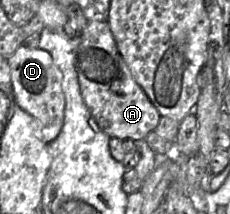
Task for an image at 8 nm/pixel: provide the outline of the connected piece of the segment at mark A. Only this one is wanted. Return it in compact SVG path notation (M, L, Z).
M88 21L79 36L75 69L84 103L97 127L110 138L140 141L156 129L161 114L134 80L106 21Z

